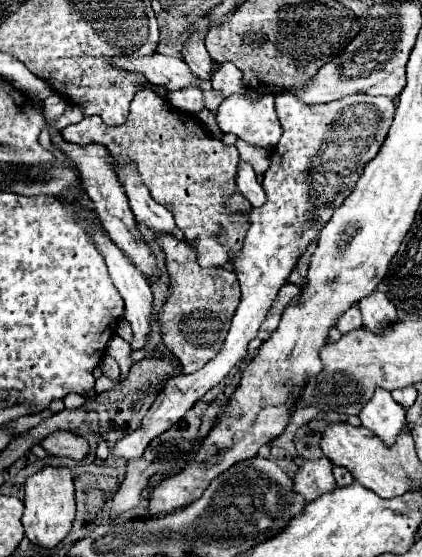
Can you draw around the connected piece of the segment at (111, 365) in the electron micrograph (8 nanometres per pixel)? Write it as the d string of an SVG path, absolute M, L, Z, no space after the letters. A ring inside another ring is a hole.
M106 355L104 359L102 359L102 363L100 363L100 369L102 369L102 373L106 375L106 377L110 377L110 379L118 379L118 363L110 357L110 355Z

